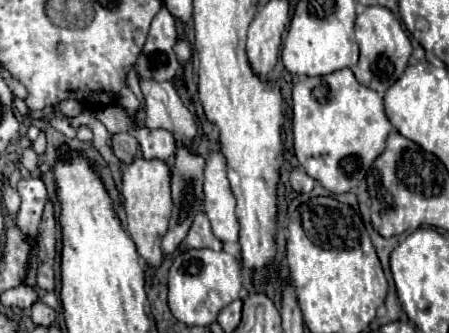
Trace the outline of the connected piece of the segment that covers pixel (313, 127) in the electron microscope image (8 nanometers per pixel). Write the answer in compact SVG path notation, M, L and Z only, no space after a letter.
M349 68L337 70L327 76L301 78L293 86L295 156L299 164L305 168L305 172L333 194L349 192L365 178L373 160L385 150L385 140L392 129L397 130L385 116L385 94L379 96L375 90L359 84Z

